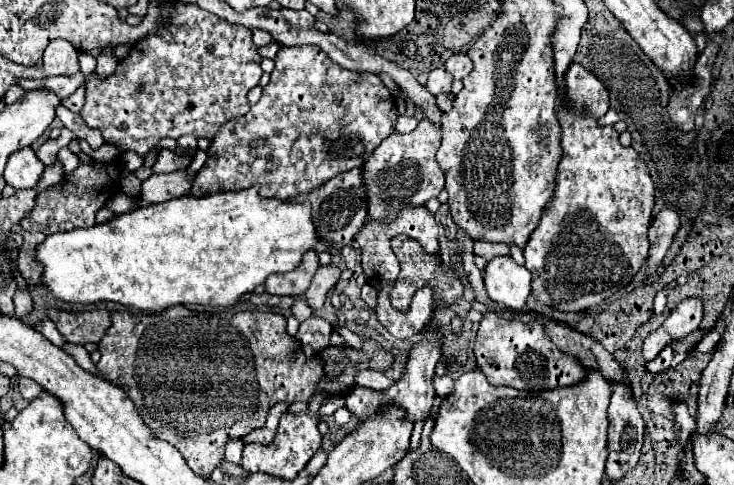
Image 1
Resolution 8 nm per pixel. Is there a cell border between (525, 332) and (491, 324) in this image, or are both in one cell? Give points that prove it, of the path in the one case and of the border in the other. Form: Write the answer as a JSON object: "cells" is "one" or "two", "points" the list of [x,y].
{"cells":"one","points":[[509,330]]}

